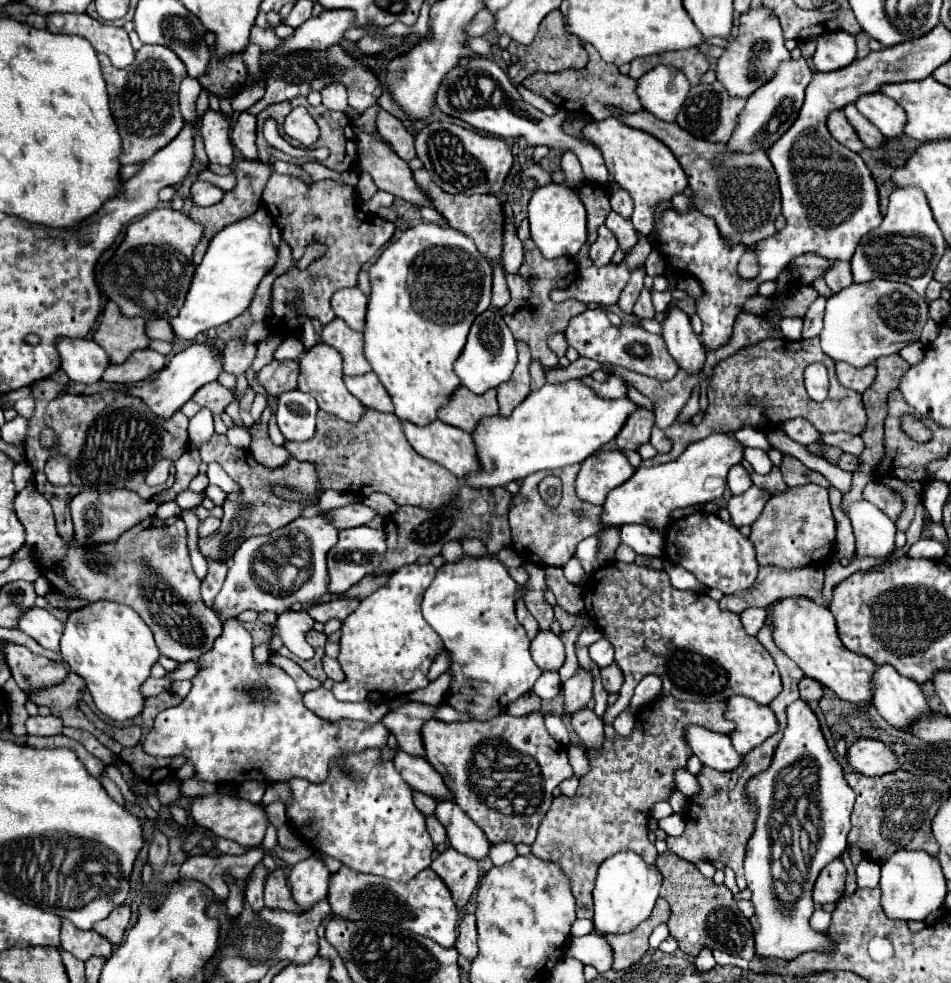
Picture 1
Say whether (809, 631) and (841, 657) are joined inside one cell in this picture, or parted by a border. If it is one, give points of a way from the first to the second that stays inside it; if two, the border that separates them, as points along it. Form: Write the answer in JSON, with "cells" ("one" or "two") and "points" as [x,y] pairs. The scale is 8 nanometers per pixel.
{"cells":"one","points":[[821,645]]}

